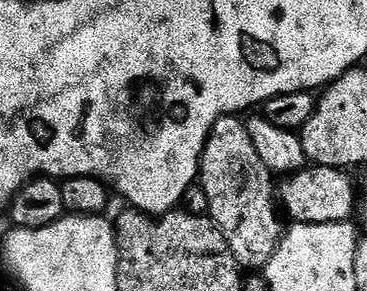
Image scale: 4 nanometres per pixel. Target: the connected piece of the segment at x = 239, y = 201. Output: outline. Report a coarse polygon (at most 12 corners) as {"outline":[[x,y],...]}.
{"outline":[[247,124],[210,131],[198,185],[241,267],[260,271],[286,225]]}

